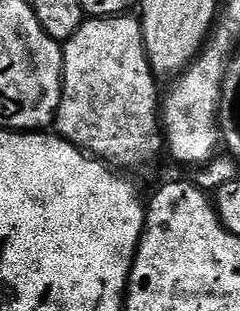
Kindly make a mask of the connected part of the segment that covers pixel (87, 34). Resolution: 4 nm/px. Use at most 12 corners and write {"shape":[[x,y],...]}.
{"shape":[[139,16],[63,42],[55,132],[132,171],[162,153]]}

